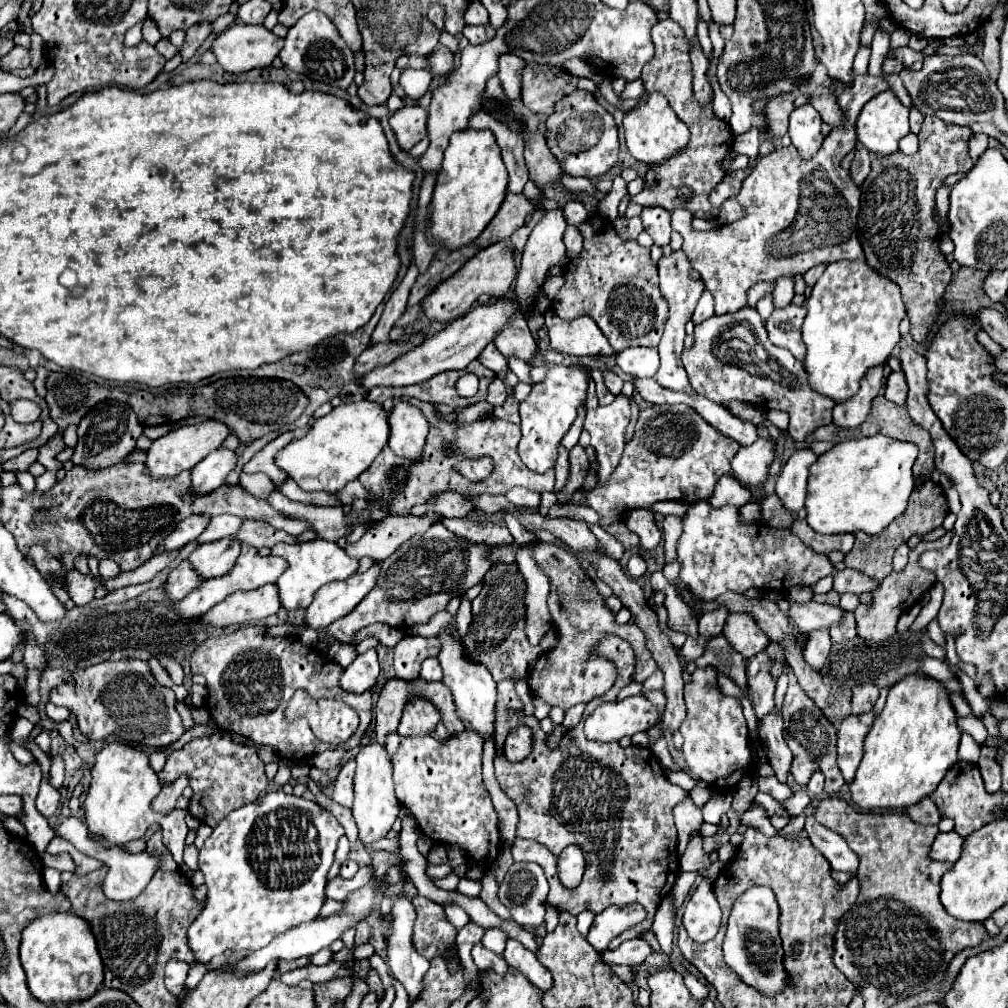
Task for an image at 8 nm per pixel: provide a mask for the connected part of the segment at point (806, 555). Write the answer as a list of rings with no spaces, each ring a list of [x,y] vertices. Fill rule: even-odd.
[[[693,502],[683,516],[683,534],[677,542],[677,554],[681,564],[679,578],[691,592],[695,606],[691,606],[693,614],[699,616],[699,604],[713,602],[717,596],[727,590],[743,594],[749,588],[763,588],[767,592],[779,590],[785,592],[793,586],[813,586],[821,578],[833,578],[833,590],[837,592],[853,592],[863,594],[873,590],[879,582],[857,574],[857,570],[837,570],[829,556],[809,550],[795,534],[789,530],[771,528],[765,522],[745,522],[739,514],[737,506],[713,508],[709,502]]]

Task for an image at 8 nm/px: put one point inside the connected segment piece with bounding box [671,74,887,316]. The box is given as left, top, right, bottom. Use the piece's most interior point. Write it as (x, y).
(798, 214)

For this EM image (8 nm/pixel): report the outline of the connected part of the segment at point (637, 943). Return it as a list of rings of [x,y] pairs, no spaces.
[[[633,938],[623,942],[617,950],[605,950],[603,960],[609,964],[627,964],[627,966],[639,966],[645,962],[645,958],[653,952],[651,944],[641,938]]]

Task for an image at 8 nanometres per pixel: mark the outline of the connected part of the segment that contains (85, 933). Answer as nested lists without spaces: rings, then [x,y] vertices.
[[[73,912],[33,920],[21,938],[21,964],[31,994],[43,1004],[75,1004],[91,998],[103,986],[103,962],[89,922]]]

